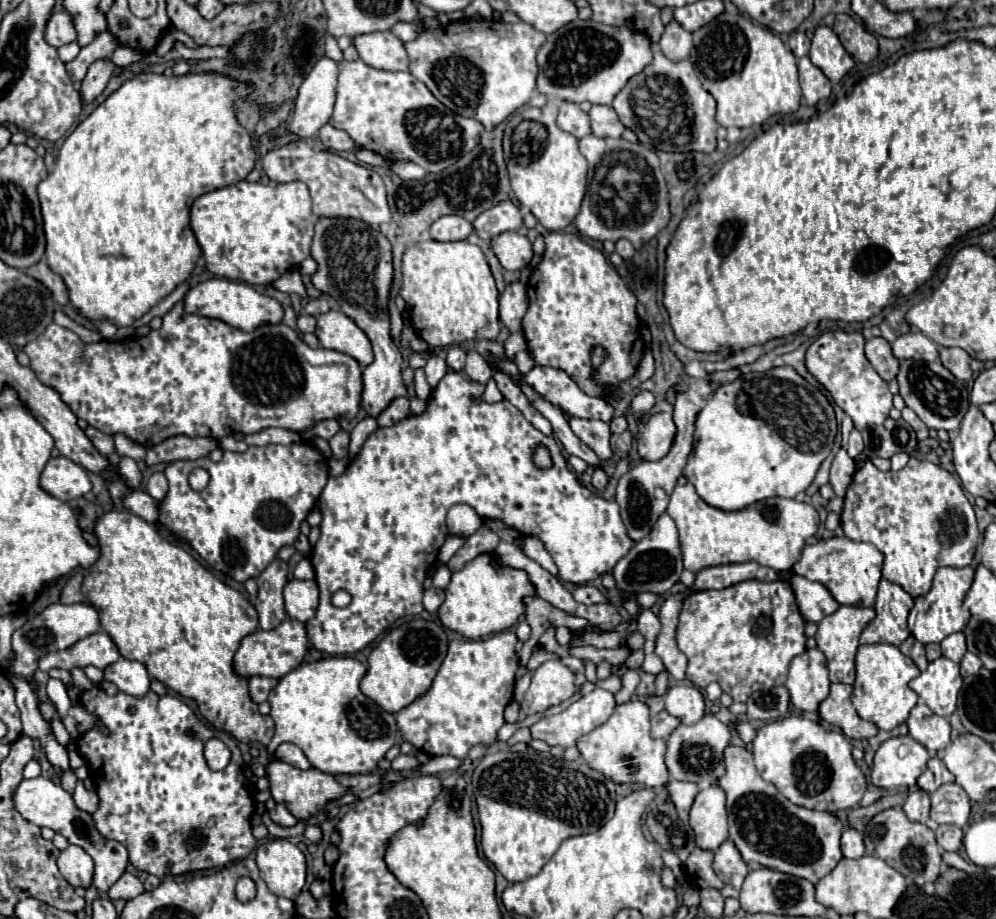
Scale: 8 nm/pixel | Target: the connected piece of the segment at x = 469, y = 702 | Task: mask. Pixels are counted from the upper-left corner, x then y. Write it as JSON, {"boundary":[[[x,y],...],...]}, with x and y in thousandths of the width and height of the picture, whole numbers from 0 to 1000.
{"boundary":[[[503,688],[493,692],[491,696],[455,696],[451,701],[449,714],[433,744],[433,749],[419,760],[409,770],[401,773],[397,777],[401,797],[405,805],[413,807],[419,816],[431,820],[431,823],[457,823],[465,827],[473,812],[477,810],[497,810],[499,794],[505,790],[505,773],[515,760],[515,744],[517,744],[517,731],[521,727],[519,712],[517,712],[517,699],[519,692],[515,688]]]}

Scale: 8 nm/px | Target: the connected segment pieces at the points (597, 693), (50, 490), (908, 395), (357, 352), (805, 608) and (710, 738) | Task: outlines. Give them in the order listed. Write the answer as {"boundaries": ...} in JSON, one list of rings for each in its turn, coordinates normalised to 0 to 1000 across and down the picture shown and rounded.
{"boundaries":[[[[597,749],[595,753],[591,753],[589,757],[581,760],[579,764],[575,764],[569,773],[565,773],[563,777],[557,777],[557,779],[547,779],[543,781],[541,786],[537,786],[533,790],[533,803],[537,805],[547,805],[549,810],[553,812],[565,812],[565,814],[571,814],[571,812],[577,812],[579,805],[585,801],[585,799],[591,799],[593,794],[597,794],[599,790],[607,788],[611,783],[611,779],[615,777],[617,773],[617,760],[613,753],[605,751],[605,749]]],[[[57,496],[49,498],[47,507],[41,514],[39,529],[53,542],[69,546],[73,542],[85,540],[91,533],[91,522],[83,507],[65,496]]],[[[907,392],[905,403],[901,407],[903,429],[907,431],[909,440],[925,455],[931,466],[939,468],[961,468],[971,442],[973,442],[973,427],[969,424],[967,416],[963,416],[943,392],[939,394],[919,394]]],[[[330,337],[318,344],[318,359],[316,359],[324,379],[344,383],[356,390],[364,400],[374,394],[372,372],[366,361],[344,339]]],[[[796,625],[796,629],[792,631],[792,638],[798,646],[802,666],[808,672],[808,677],[818,677],[820,679],[828,670],[836,668],[842,662],[840,653],[834,649],[834,644],[822,633],[814,633],[806,627]]],[[[708,777],[696,790],[688,790],[688,788],[680,790],[670,805],[668,834],[672,838],[672,844],[678,849],[688,849],[688,851],[698,851],[698,853],[718,851],[728,840],[726,816],[730,814],[732,805],[734,805],[732,790],[722,786],[716,777]]]]}

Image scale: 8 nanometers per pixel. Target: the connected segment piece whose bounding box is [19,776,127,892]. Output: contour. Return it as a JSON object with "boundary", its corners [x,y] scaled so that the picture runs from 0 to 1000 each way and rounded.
{"boundary":[[[35,847],[35,851],[25,851],[19,855],[19,884],[23,886],[23,890],[27,890],[29,894],[35,894],[37,899],[47,899],[51,903],[55,903],[57,908],[63,908],[69,918],[77,918],[81,921],[95,938],[95,953],[93,953],[93,964],[101,971],[107,971],[126,949],[128,942],[128,923],[121,916],[115,914],[107,914],[99,908],[99,903],[95,901],[93,888],[89,884],[83,884],[75,877],[73,866],[63,860],[59,853],[53,853],[49,847]]]}

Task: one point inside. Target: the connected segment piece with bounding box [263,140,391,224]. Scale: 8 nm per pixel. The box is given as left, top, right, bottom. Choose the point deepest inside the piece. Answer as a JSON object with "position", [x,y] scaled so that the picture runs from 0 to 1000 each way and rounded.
{"position":[339,203]}

